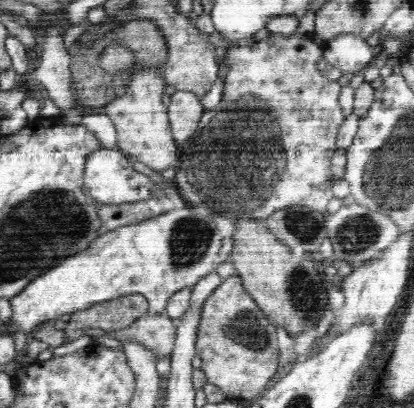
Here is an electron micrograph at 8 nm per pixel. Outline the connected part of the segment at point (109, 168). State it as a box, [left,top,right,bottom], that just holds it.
[83,149,165,205]

